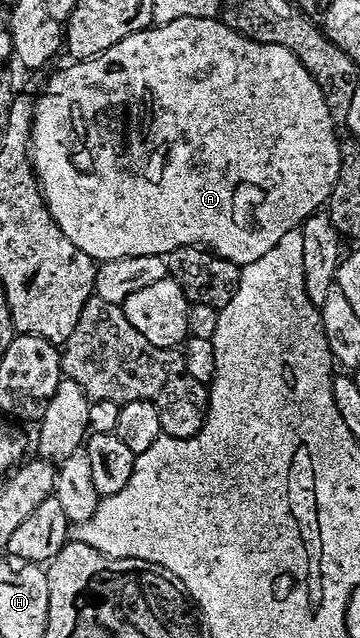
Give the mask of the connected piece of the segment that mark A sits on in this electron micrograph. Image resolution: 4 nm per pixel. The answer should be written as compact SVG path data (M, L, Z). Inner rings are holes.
M184 17L183 19L175 19L174 21L169 21L166 25L154 24L152 27L147 29L141 29L137 33L132 33L127 35L121 41L112 44L111 47L106 49L106 51L96 53L93 57L80 58L71 62L69 65L57 70L47 81L43 93L34 100L33 109L33 121L32 129L29 135L29 161L33 167L34 175L37 177L37 182L40 185L40 190L45 198L45 203L47 208L49 208L50 215L54 219L59 227L59 231L71 239L72 243L75 243L79 247L80 251L85 251L93 260L97 263L103 261L110 261L111 259L121 259L127 255L155 255L160 257L166 253L171 252L175 247L180 245L200 245L202 247L208 247L212 252L218 253L223 259L228 261L234 261L235 264L242 267L255 263L256 261L265 258L268 253L273 251L275 243L279 243L279 239L283 239L283 235L288 229L297 229L302 223L300 221L305 221L317 208L324 206L328 202L331 191L335 187L337 182L337 176L339 175L339 167L341 166L341 146L339 144L339 136L333 128L335 128L335 122L333 116L329 113L329 108L327 103L323 99L323 91L319 87L319 83L315 83L315 79L307 71L307 67L303 67L303 63L299 63L299 59L291 51L287 51L287 47L282 45L272 45L271 43L259 43L255 39L250 37L244 37L239 31L235 31L229 25L226 25L224 21L218 19L217 17ZM149 75L175 75L175 77L181 77L181 89L185 91L185 95L181 99L187 99L187 113L181 111L181 125L173 125L173 137L169 137L169 141L165 141L165 147L159 143L161 139L167 139L165 135L157 139L157 143L153 141L141 141L143 145L139 147L137 143L139 141L128 141L128 136L133 136L133 127L135 121L139 120L138 117L131 117L131 111L137 113L139 109L139 97L143 97L145 93L145 83L151 83L149 81Z

